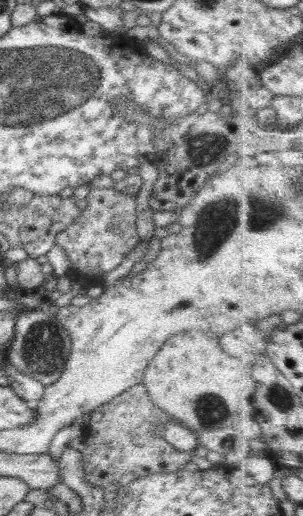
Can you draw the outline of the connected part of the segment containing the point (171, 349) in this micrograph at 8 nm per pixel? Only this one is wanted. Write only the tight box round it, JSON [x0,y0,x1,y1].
[142,330,259,432]

